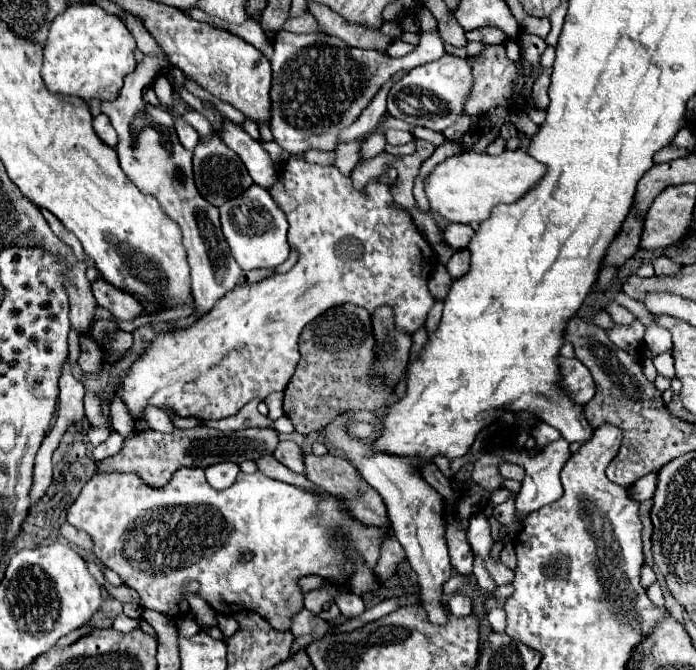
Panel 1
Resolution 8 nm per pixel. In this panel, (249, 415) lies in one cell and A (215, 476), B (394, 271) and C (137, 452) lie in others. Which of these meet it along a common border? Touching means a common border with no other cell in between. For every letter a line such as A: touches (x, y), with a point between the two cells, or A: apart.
A: apart
B: touches (236, 412)
C: touches (237, 429)

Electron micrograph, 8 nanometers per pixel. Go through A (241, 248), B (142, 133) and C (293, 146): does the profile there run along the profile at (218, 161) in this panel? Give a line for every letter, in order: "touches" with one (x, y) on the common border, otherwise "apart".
A: touches (236, 197)
B: touches (196, 186)
C: apart

